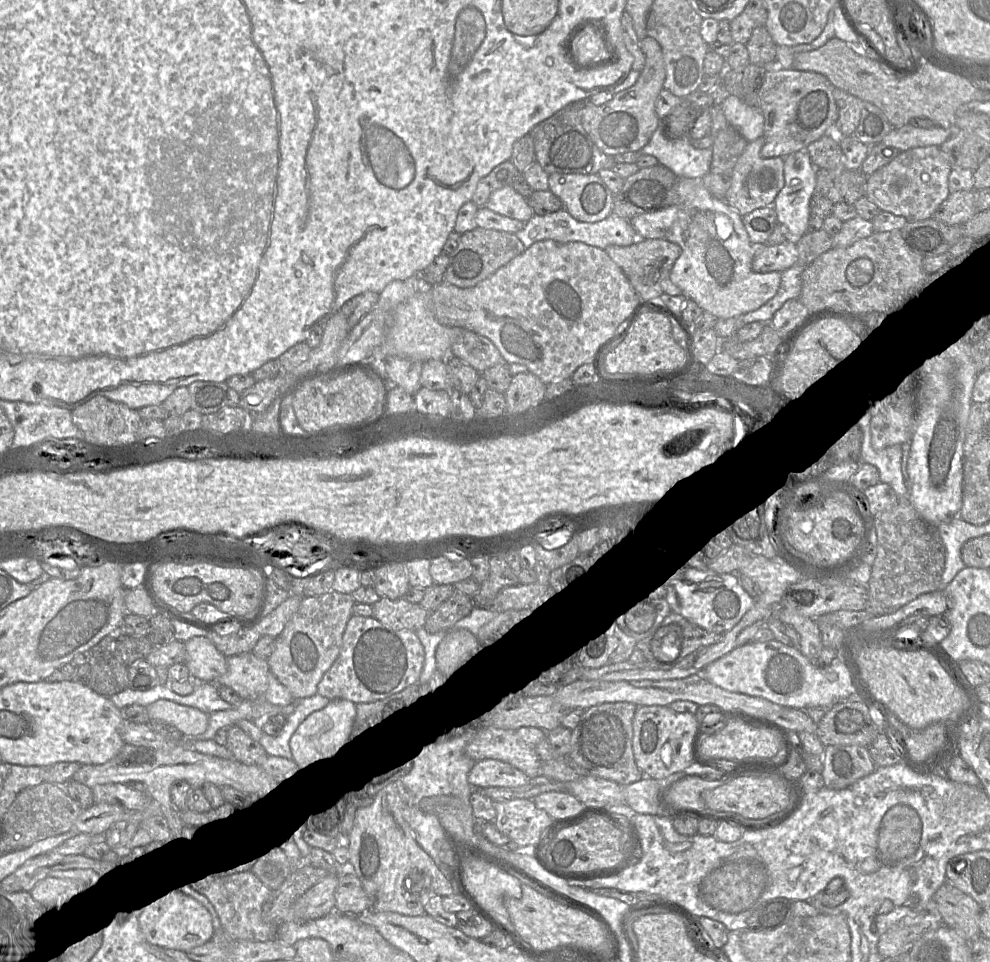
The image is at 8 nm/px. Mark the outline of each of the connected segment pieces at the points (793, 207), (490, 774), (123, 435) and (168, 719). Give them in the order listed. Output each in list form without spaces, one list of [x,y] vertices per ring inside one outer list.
[[[806,150],[784,157],[785,183],[777,194],[773,207],[778,224],[788,229],[791,239],[800,238],[808,232],[810,200],[815,193],[816,171]]]
[[[496,759],[477,761],[468,775],[475,789],[488,787],[514,788],[529,784],[532,779],[511,764]]]
[[[94,395],[70,410],[72,423],[82,434],[82,440],[97,447],[133,445],[137,442],[137,430],[141,422],[138,411],[123,403],[101,395]]]
[[[157,700],[146,707],[149,718],[175,727],[184,737],[194,737],[206,731],[209,715],[201,710],[170,700]]]

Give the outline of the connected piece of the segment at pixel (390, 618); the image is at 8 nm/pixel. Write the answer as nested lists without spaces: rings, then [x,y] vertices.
[[[380,598],[372,606],[372,617],[394,630],[417,631],[423,627],[430,612],[419,603],[404,598]]]

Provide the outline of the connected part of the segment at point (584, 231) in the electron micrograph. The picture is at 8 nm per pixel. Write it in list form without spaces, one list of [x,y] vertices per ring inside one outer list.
[[[564,208],[544,216],[534,214],[515,235],[525,248],[538,241],[553,240],[558,243],[583,242],[604,250],[610,245],[629,246],[639,239],[630,221],[613,212],[604,220],[588,223],[574,219]]]

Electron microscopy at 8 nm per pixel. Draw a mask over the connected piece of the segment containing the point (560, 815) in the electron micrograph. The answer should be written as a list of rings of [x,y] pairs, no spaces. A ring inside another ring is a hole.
[[[567,791],[546,792],[533,801],[539,809],[546,811],[556,824],[579,819],[586,809],[585,804]]]

